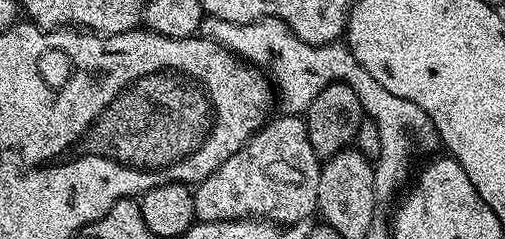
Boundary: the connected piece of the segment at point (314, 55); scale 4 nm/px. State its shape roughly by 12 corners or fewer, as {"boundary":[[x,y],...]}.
{"boundary":[[209,17],[214,43],[268,76],[286,115],[351,85],[379,129],[378,200],[410,182],[437,130],[344,42],[312,47],[281,19]]}

